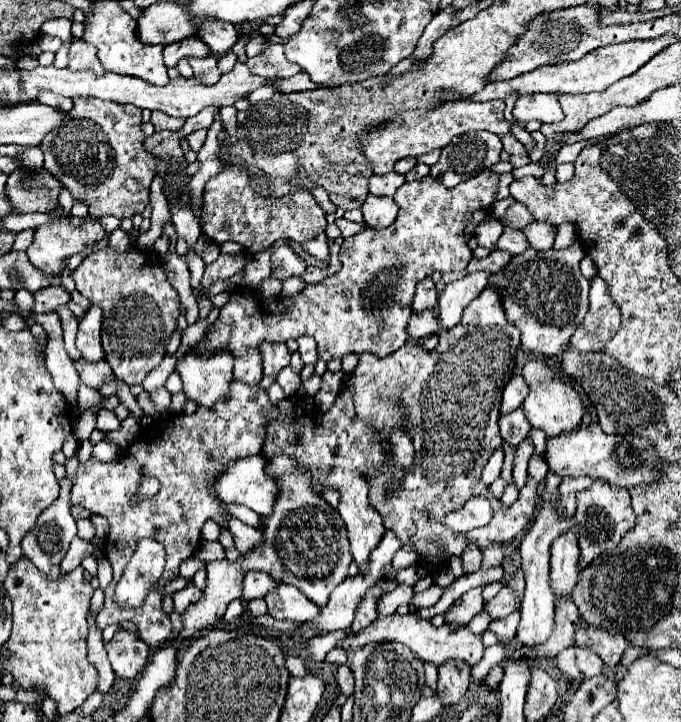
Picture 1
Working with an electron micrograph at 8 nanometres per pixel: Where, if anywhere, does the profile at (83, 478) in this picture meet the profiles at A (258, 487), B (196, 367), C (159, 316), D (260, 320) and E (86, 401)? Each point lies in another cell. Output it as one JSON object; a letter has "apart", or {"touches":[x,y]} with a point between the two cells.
{"A":{"touches":[222,471]},"B":{"touches":[219,399]},"C":"apart","D":{"touches":[245,383]},"E":"apart"}

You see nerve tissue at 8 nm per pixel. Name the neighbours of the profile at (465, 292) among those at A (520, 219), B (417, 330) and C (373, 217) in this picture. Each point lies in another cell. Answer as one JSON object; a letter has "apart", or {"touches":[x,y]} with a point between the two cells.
{"A":"apart","B":{"touches":[439,321]},"C":"apart"}

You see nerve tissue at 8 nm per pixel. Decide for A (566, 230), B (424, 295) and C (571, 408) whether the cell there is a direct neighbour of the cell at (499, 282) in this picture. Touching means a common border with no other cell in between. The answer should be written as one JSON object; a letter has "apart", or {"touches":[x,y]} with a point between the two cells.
{"A":{"touches":[565,247]},"B":"apart","C":{"touches":[539,358]}}

